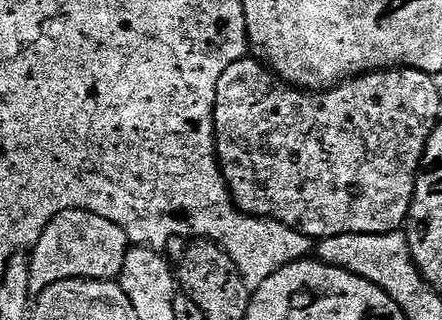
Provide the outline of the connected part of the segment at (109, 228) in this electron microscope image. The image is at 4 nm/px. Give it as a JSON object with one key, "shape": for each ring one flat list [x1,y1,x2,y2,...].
{"shape":[[81,209,62,211,48,224,46,231,42,231,38,243,30,250,30,291,33,295,38,295,46,287,71,277,99,281,119,278,129,248,126,231,122,231,118,223,110,223,110,219,102,219,102,215,94,215]]}

